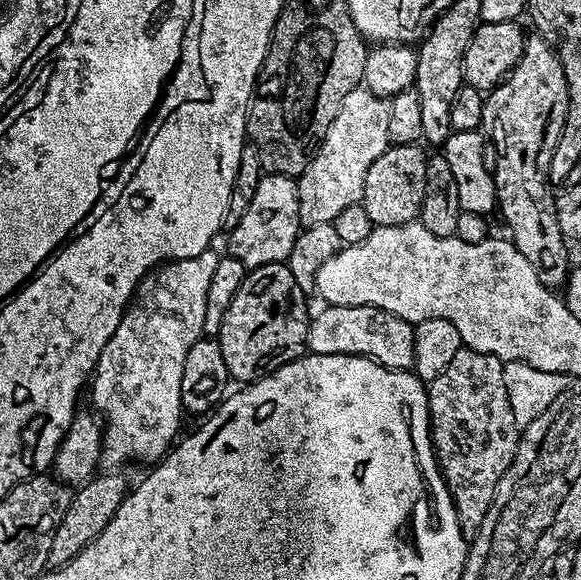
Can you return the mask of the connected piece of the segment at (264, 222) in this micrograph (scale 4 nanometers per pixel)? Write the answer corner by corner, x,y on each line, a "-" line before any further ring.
263,173
260,184
256,184
256,196
252,196
252,204
248,204
248,212
240,216
240,224
229,231
229,253
236,260
240,260
253,268
286,262
292,252
292,244
296,244
300,229
294,223
294,206
298,203
298,183
288,176

